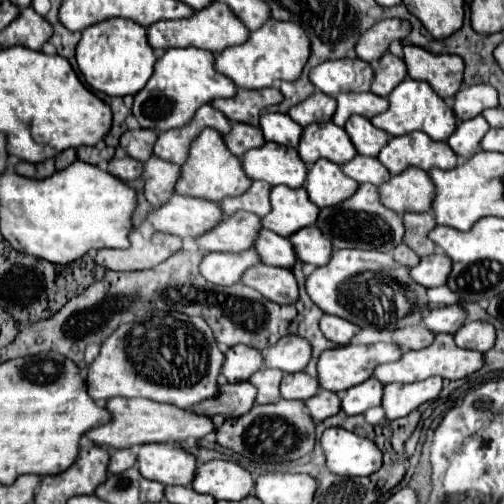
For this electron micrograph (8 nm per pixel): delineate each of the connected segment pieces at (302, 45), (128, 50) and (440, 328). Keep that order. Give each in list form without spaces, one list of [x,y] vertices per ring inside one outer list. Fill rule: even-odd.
[[[269,18],[259,30],[249,32],[249,38],[239,46],[229,46],[215,56],[215,70],[231,78],[237,88],[267,88],[275,80],[297,80],[305,60],[309,58],[309,38],[297,24]]]
[[[109,18],[85,28],[77,44],[77,64],[85,82],[107,96],[137,94],[153,74],[155,60],[145,28],[125,18]]]
[[[445,306],[445,308],[435,308],[423,318],[423,326],[429,328],[433,334],[453,334],[461,324],[465,322],[465,312],[461,306]]]

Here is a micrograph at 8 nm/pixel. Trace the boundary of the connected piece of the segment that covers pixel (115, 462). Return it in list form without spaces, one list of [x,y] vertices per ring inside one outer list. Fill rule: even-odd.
[[[121,448],[121,450],[111,452],[111,460],[109,460],[109,466],[107,466],[111,474],[123,472],[125,468],[131,468],[131,466],[135,466],[135,452],[133,450]]]

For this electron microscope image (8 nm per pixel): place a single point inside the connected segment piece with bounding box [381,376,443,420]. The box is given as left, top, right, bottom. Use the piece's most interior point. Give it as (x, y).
(399, 399)

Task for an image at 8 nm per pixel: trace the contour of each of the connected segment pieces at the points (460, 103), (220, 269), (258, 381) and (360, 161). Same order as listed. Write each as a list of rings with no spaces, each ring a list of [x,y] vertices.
[[[487,84],[461,88],[453,98],[453,112],[457,120],[469,120],[481,114],[485,108],[497,106],[497,90]]]
[[[253,248],[243,252],[213,252],[207,254],[199,264],[199,274],[219,286],[229,286],[239,282],[241,272],[249,268],[249,264],[257,264],[259,256]]]
[[[261,368],[249,378],[249,382],[257,388],[257,404],[269,404],[279,398],[281,378],[283,378],[283,372],[277,372],[271,368]]]
[[[355,156],[353,160],[341,164],[341,170],[345,176],[353,178],[355,182],[363,184],[363,182],[369,182],[369,184],[383,184],[385,180],[391,178],[389,170],[385,170],[385,166],[377,160],[377,158],[369,158],[369,156]]]

